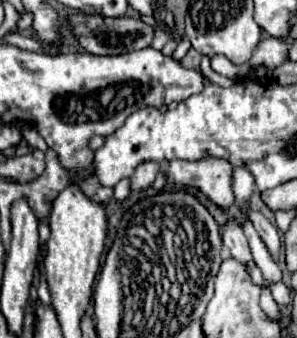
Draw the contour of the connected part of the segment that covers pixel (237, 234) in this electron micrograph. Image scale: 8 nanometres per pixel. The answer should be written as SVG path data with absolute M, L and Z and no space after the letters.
M232 218L232 220L226 220L226 224L222 226L222 230L224 230L224 248L226 248L226 254L230 254L236 260L240 260L242 264L246 264L250 268L252 280L262 286L264 284L264 278L262 278L260 270L256 268L256 264L252 262L248 240L242 234L242 224Z

